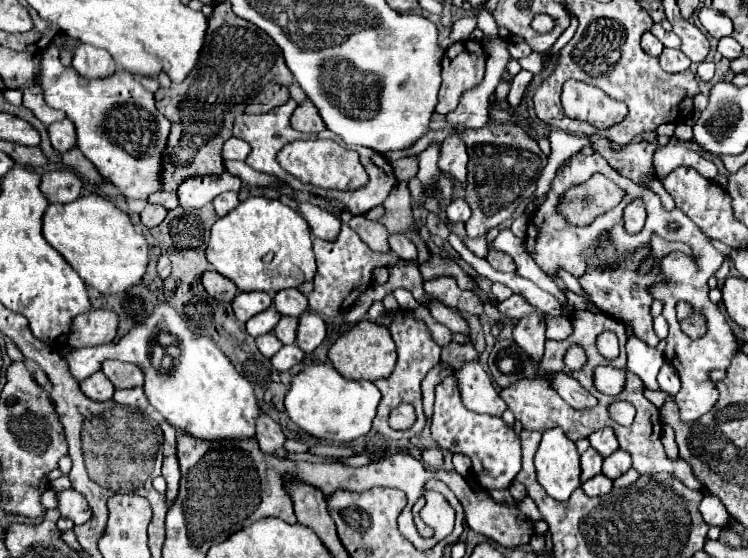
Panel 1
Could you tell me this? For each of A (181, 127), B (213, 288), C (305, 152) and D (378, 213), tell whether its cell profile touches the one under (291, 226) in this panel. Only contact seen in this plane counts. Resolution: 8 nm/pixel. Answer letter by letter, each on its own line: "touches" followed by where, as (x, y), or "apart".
A: apart
B: touches (225, 277)
C: apart
D: apart

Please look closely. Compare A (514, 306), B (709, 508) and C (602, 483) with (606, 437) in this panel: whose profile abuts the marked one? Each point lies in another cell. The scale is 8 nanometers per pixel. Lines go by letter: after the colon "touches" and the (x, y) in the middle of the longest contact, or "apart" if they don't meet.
A: apart
B: apart
C: apart

